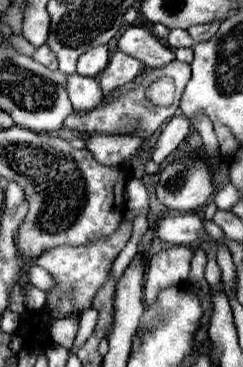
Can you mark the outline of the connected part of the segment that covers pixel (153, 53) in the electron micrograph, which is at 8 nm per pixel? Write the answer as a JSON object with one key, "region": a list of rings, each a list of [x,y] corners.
{"region":[[[144,26],[126,28],[118,40],[118,48],[150,68],[160,68],[174,60],[174,50],[158,42],[158,38]]]}

